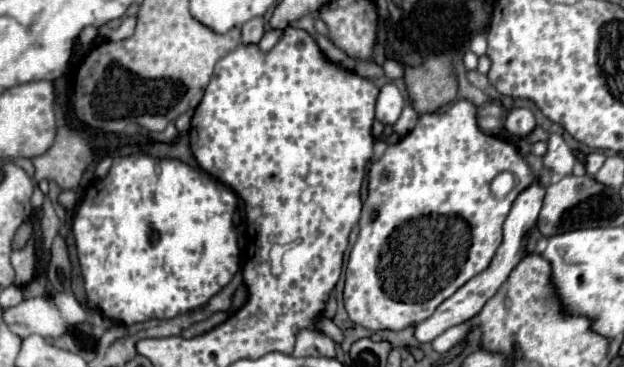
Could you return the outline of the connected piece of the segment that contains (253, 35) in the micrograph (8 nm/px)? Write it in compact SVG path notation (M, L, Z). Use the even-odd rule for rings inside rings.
M254 17L252 21L246 21L242 25L242 45L258 43L262 35L264 35L264 21L260 17Z

